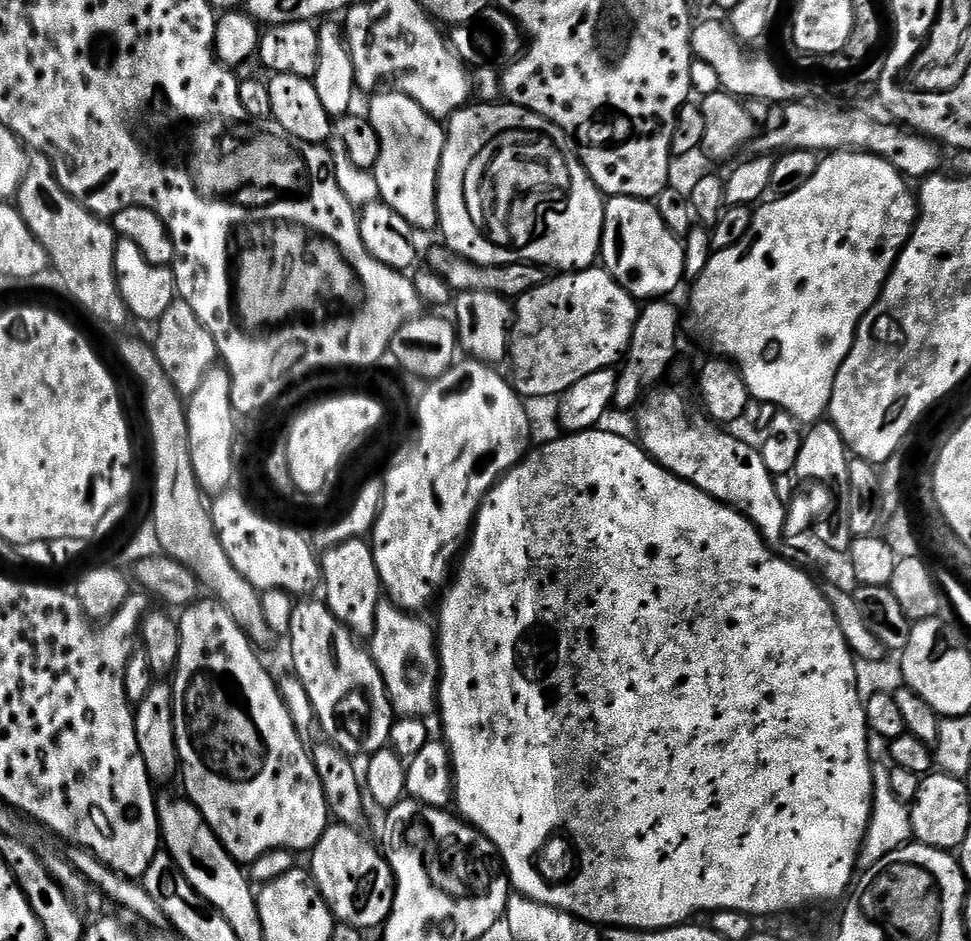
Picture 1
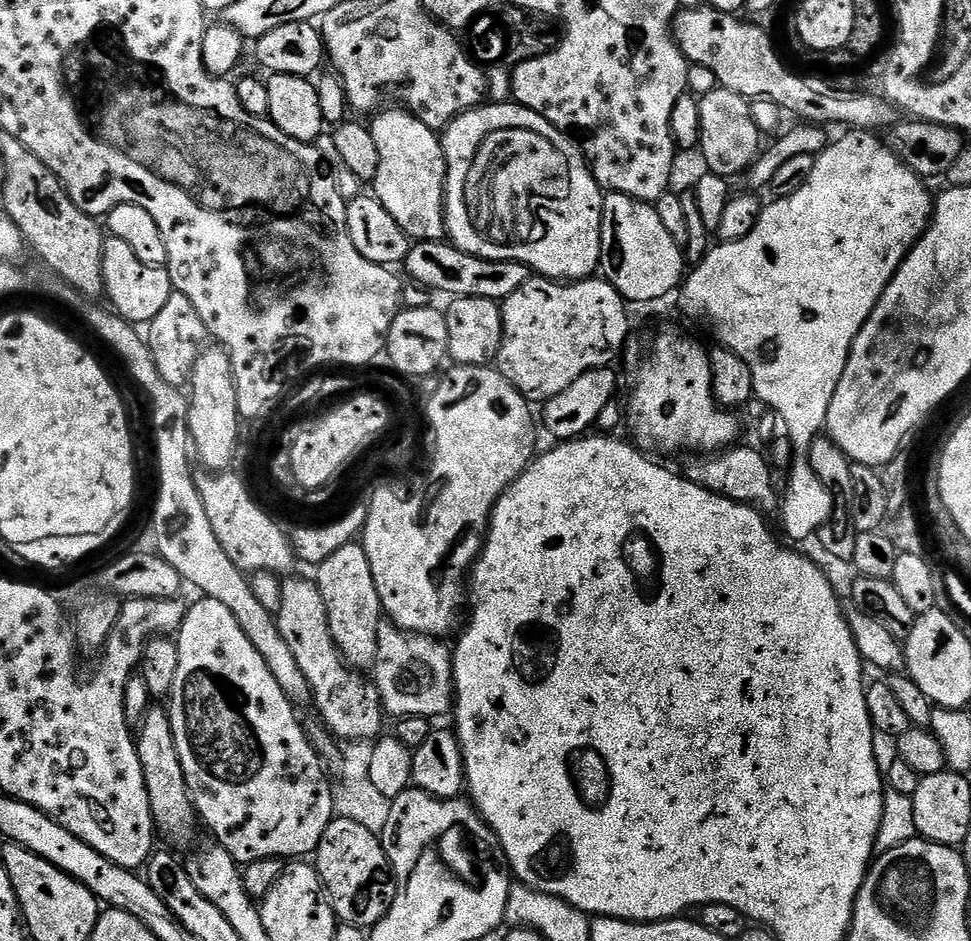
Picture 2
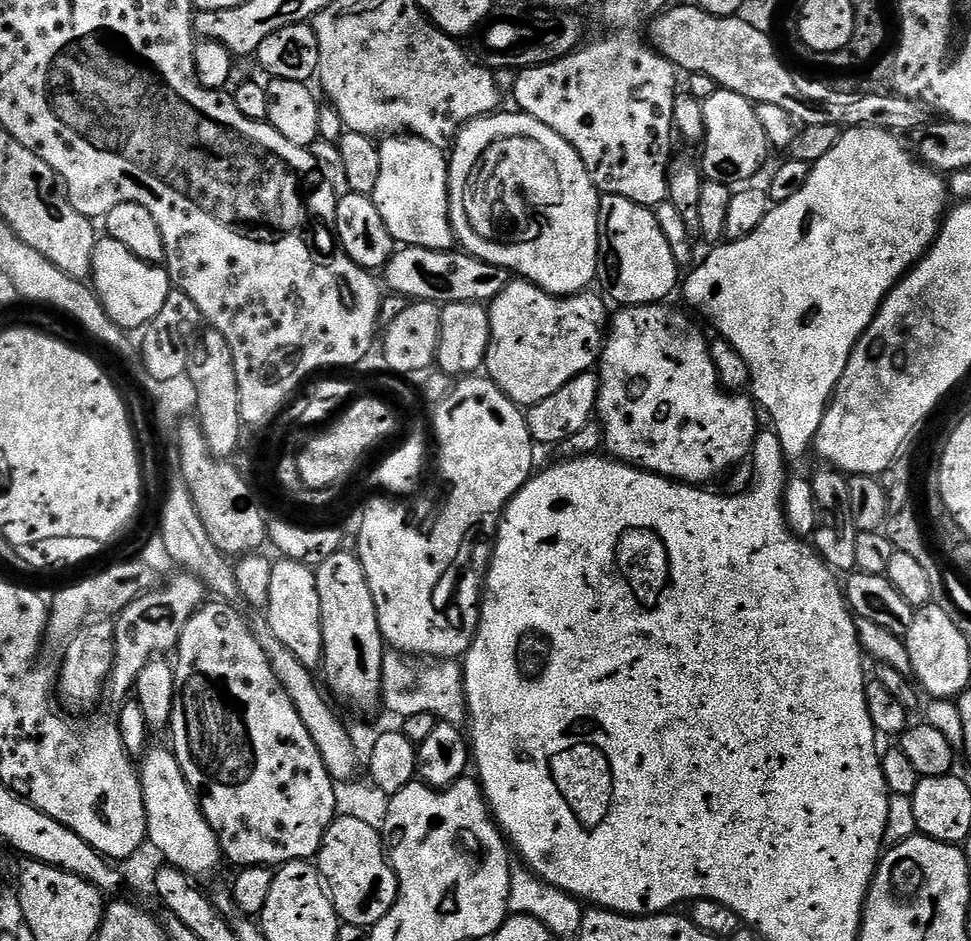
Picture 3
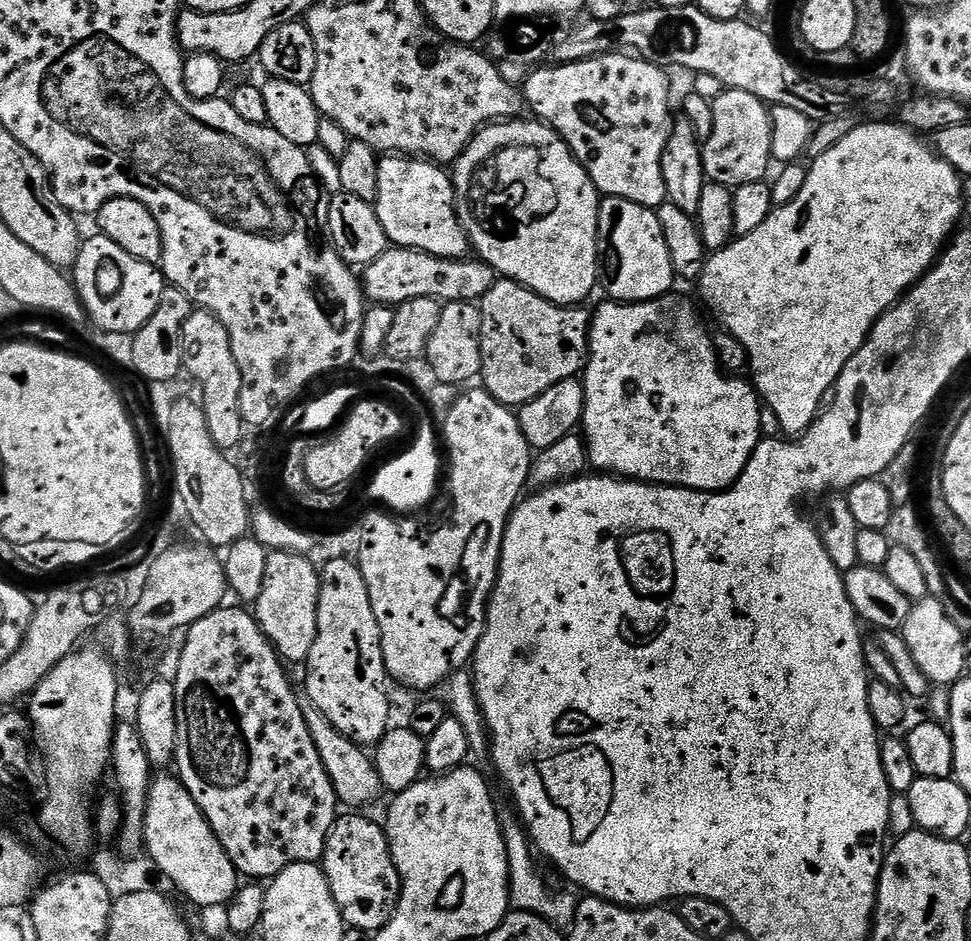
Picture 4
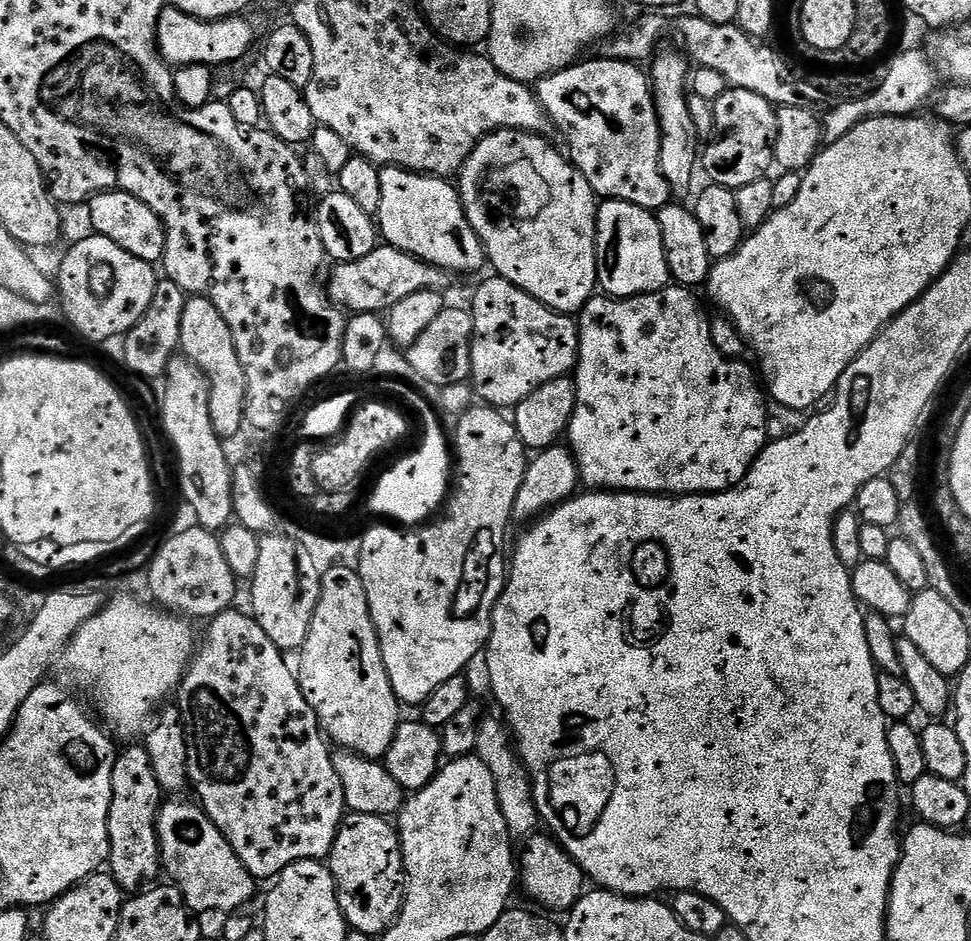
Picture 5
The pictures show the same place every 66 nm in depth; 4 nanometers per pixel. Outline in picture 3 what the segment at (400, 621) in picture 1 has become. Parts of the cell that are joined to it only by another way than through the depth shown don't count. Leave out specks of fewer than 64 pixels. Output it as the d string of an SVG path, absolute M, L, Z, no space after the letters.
M387 651L383 658L381 701L385 709L405 718L412 714L434 713L441 723L463 727L468 721L463 665L456 660Z

